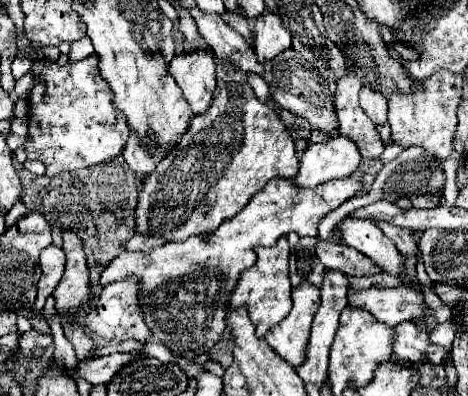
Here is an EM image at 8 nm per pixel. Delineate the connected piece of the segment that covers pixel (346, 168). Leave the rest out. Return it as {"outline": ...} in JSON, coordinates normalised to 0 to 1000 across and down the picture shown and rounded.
{"outline":[[[716,343],[652,379],[639,439],[626,449],[626,460],[647,475],[673,475],[690,460],[750,444],[767,414],[771,389],[763,364],[741,343]]]}

